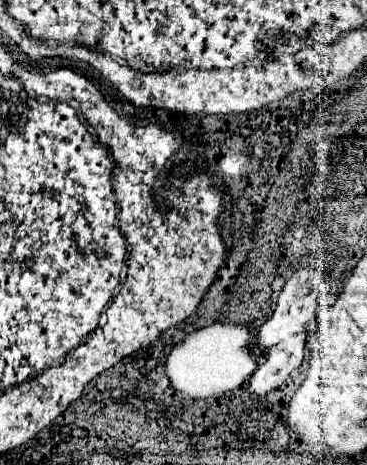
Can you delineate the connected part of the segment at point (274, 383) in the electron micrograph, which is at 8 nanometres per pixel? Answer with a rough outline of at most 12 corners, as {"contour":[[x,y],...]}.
{"contour":[[300,332],[272,346],[252,374],[248,394],[266,396],[302,364]]}

